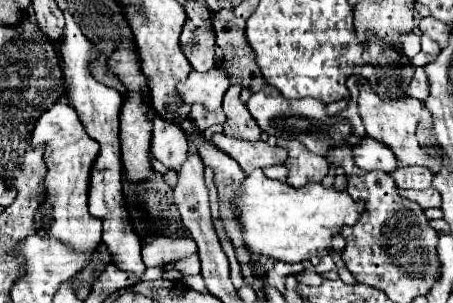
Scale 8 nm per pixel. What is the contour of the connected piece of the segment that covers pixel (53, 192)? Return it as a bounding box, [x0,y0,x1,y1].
[33,102,101,252]

